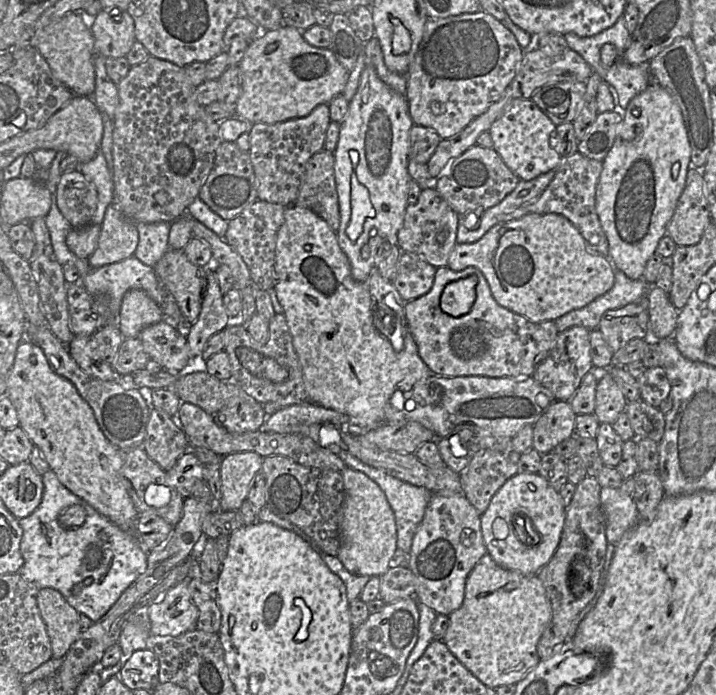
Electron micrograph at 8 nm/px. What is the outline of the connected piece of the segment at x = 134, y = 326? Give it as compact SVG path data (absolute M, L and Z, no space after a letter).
M131 289L123 297L118 327L124 339L138 338L146 327L164 319L161 307L146 292Z

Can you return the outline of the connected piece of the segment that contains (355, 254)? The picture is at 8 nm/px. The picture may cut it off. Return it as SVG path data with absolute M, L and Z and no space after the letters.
M366 64L347 114L340 123L334 151L340 213L336 235L356 281L367 282L371 272L377 269L377 251L383 242L397 244L397 234L408 206L409 135L413 125L406 96L390 88L378 77L374 66Z

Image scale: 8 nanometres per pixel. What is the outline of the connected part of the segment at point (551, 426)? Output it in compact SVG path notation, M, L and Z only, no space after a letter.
M569 401L551 403L533 425L533 448L547 454L576 432L577 414Z

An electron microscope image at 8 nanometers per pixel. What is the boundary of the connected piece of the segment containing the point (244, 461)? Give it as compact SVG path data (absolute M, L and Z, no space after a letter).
M234 452L223 456L221 461L221 499L216 504L221 511L238 511L247 498L251 483L262 468L263 458L255 452Z

